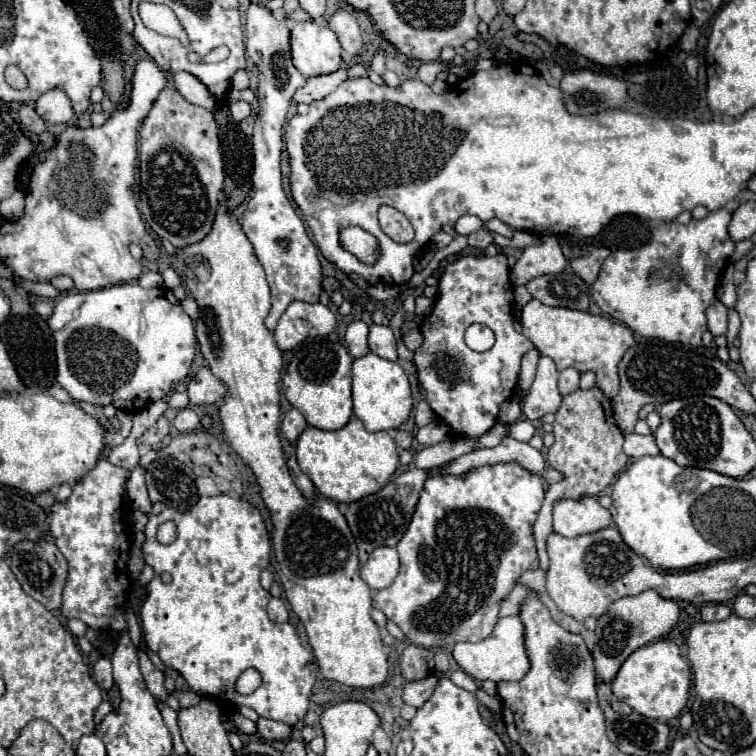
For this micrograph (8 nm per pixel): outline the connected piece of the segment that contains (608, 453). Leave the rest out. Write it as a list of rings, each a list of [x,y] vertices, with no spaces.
[[[592,387],[588,391],[578,389],[562,399],[560,409],[556,411],[554,439],[556,439],[554,445],[548,449],[548,465],[562,473],[562,481],[548,485],[542,509],[534,523],[534,541],[538,549],[540,567],[544,571],[548,569],[546,537],[552,533],[552,523],[550,523],[552,503],[562,497],[580,499],[582,495],[598,495],[608,485],[612,485],[616,473],[620,473],[628,465],[628,455],[622,449],[624,437],[612,417],[612,403],[600,393],[598,387]]]

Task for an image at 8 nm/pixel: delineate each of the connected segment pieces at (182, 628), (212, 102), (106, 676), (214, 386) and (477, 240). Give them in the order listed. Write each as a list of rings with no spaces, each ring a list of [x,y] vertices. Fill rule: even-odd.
[[[200,497],[198,503],[184,513],[164,507],[158,515],[150,515],[144,535],[144,561],[156,573],[148,583],[148,595],[140,611],[146,645],[166,667],[176,669],[186,679],[190,691],[214,699],[222,699],[226,691],[234,691],[234,683],[242,671],[256,669],[262,675],[262,683],[252,695],[246,695],[246,699],[236,699],[238,705],[252,707],[260,717],[282,721],[290,727],[302,721],[316,681],[316,665],[314,655],[302,647],[296,629],[288,623],[276,625],[266,615],[270,593],[260,585],[260,573],[270,563],[270,539],[260,511],[240,497]],[[166,521],[176,523],[178,537],[170,545],[160,545],[156,541],[156,529]],[[162,571],[172,575],[170,583],[162,583]]]
[[[186,71],[174,73],[174,85],[190,103],[206,107],[212,113],[218,109],[218,101],[214,99],[214,95],[210,95],[210,91],[206,91],[206,87],[202,87],[202,81],[194,79],[194,75]]]
[[[102,657],[102,659],[98,659],[96,663],[94,663],[94,681],[98,683],[98,687],[100,689],[110,689],[112,687],[112,663],[110,663],[110,659],[106,659],[106,657]]]
[[[202,367],[188,385],[190,405],[208,405],[218,403],[226,395],[226,385],[208,369]]]
[[[476,231],[468,237],[468,245],[470,247],[480,247],[480,249],[486,249],[488,245],[492,243],[492,237],[488,231]]]

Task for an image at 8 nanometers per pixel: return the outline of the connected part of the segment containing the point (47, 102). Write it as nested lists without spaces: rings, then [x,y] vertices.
[[[52,89],[48,93],[44,93],[38,101],[36,101],[36,113],[50,123],[68,123],[74,117],[72,105],[68,101],[68,97],[64,95],[64,91],[60,89]]]

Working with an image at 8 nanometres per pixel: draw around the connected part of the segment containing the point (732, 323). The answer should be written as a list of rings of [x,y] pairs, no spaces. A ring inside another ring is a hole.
[[[728,309],[728,333],[726,333],[728,347],[732,347],[732,341],[738,335],[738,329],[740,329],[740,317],[738,317],[736,309]]]

